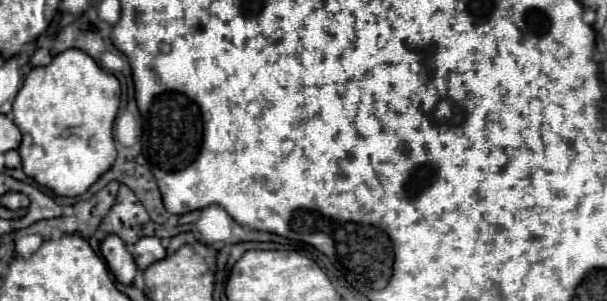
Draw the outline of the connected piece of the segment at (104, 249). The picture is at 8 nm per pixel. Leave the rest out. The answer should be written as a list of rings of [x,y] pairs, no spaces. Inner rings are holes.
[[[108,234],[102,244],[100,244],[100,254],[106,260],[110,272],[114,274],[114,278],[122,284],[132,284],[134,274],[138,272],[134,258],[130,256],[130,252],[126,250],[124,242],[116,236],[116,234]]]

